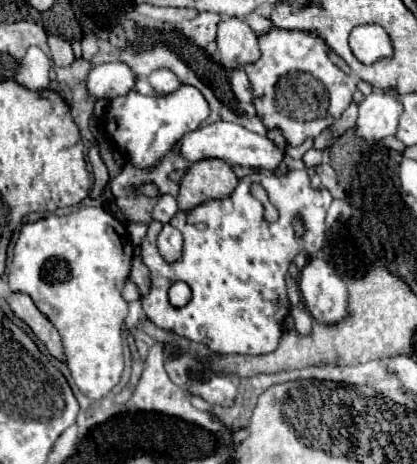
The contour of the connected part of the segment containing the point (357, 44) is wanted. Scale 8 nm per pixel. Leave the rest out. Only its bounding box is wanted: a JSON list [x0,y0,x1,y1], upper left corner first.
[350,24,394,64]

